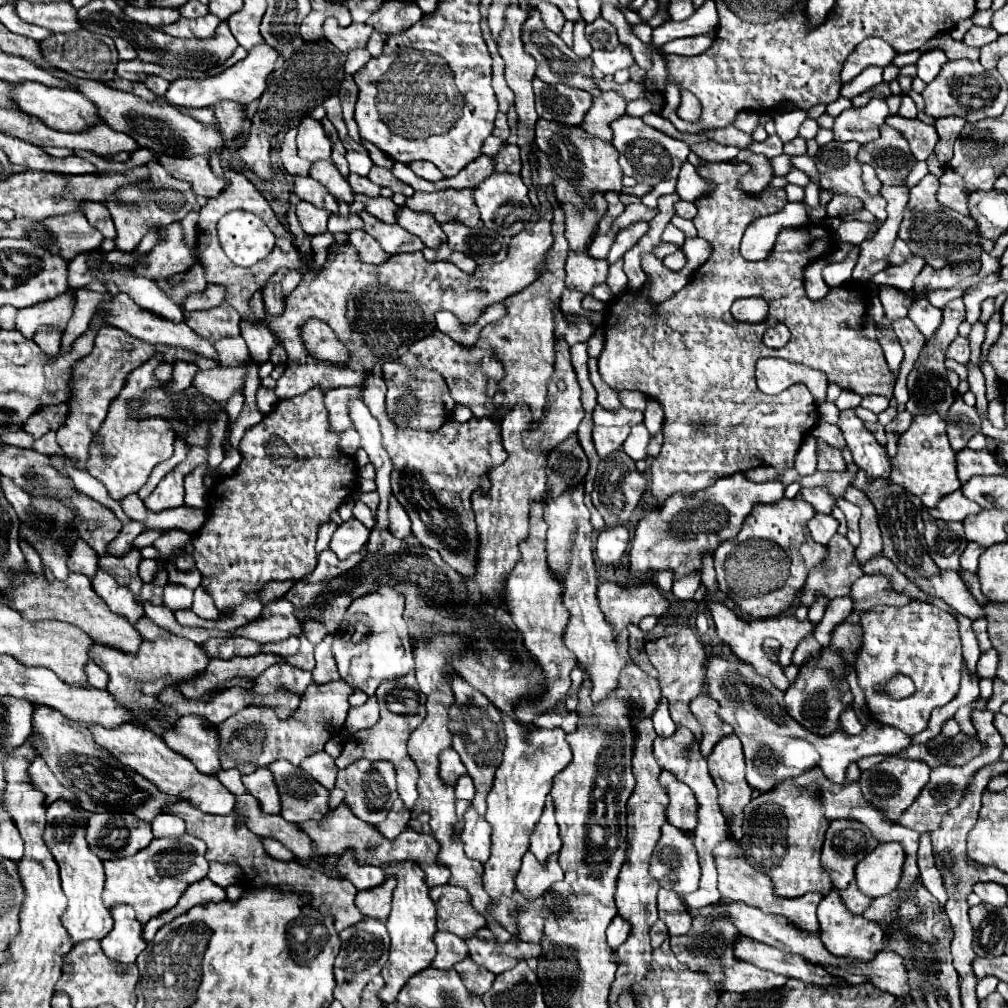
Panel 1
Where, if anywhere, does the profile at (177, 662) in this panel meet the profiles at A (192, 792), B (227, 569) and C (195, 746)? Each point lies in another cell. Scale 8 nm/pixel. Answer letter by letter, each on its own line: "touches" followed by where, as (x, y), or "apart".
A: touches (146, 728)
B: apart
C: touches (170, 728)

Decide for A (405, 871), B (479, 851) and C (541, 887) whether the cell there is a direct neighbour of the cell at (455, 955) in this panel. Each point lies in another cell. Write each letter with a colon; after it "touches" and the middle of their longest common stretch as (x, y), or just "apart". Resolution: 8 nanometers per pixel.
A: touches (435, 946)
B: apart
C: apart

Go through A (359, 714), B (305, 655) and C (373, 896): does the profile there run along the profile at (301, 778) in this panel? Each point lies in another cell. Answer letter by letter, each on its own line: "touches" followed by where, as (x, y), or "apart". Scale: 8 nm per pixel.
A: apart
B: apart
C: apart

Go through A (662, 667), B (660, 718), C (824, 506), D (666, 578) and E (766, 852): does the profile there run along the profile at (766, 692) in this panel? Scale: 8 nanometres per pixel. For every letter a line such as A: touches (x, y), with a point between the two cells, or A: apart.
A: touches (705, 672)
B: apart
C: apart
D: apart
E: touches (775, 787)

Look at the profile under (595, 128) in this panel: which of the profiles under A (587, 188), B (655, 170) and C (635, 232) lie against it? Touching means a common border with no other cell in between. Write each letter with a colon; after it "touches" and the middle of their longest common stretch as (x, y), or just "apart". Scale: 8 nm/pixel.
A: touches (595, 136)
B: touches (611, 127)
C: apart

